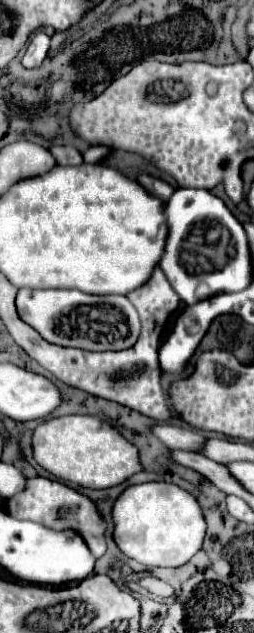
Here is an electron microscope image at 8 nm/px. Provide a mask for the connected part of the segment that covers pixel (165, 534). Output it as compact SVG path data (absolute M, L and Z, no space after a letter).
M148 482L126 488L112 508L114 540L120 550L146 566L184 566L206 536L206 520L198 500L170 482Z

